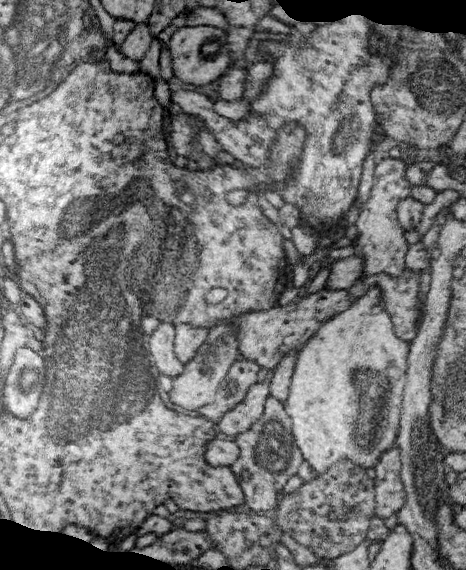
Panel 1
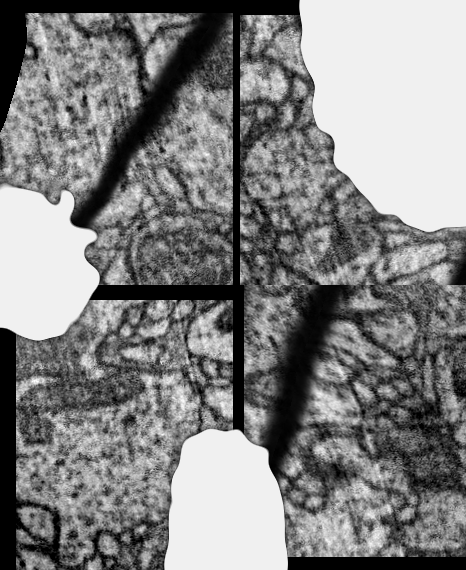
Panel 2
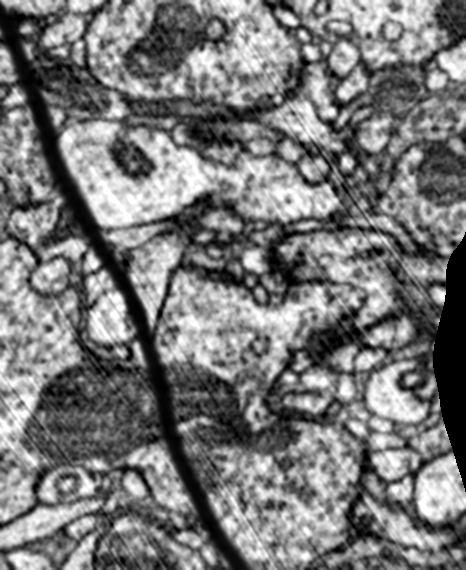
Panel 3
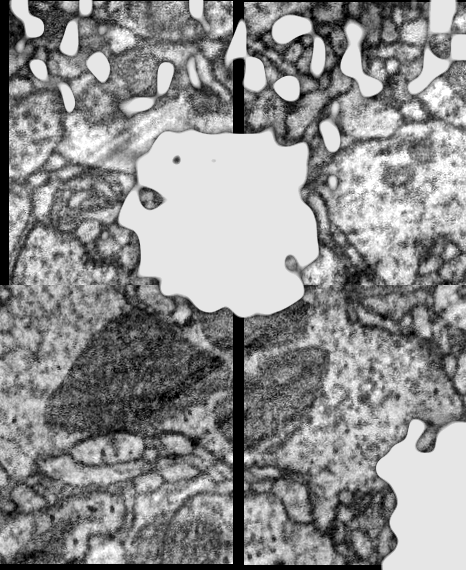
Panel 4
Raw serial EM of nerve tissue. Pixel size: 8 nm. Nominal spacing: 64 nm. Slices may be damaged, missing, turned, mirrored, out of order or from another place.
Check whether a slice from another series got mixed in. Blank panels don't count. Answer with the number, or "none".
none

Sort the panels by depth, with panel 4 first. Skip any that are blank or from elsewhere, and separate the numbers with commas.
4, 1, 3, 2

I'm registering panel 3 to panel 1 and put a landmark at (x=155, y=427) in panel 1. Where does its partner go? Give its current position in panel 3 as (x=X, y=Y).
(x=55, y=347)

